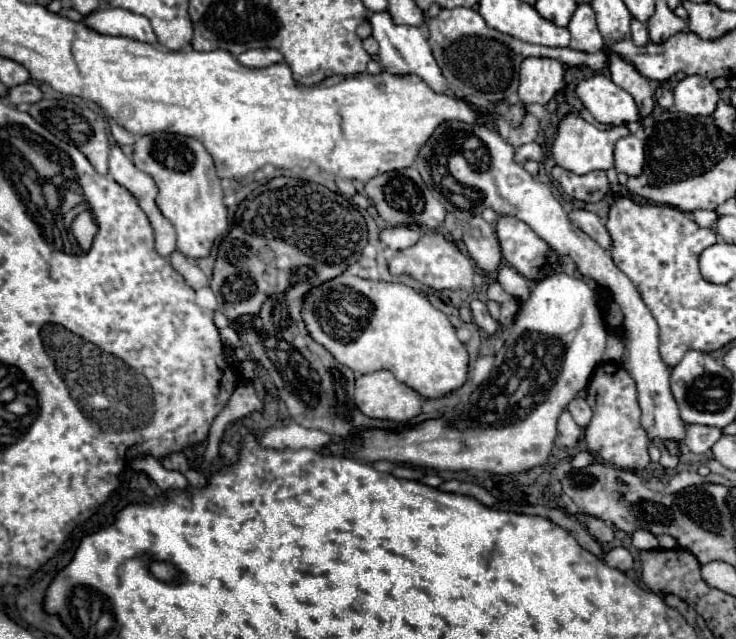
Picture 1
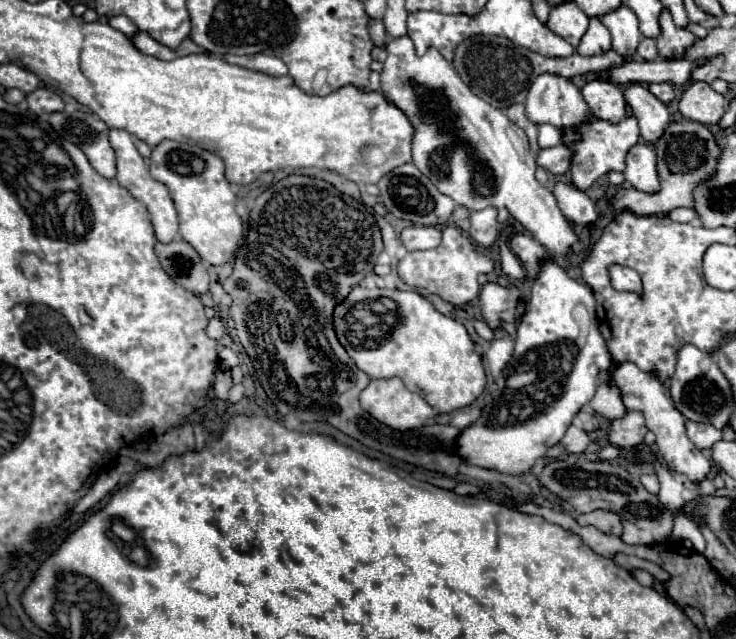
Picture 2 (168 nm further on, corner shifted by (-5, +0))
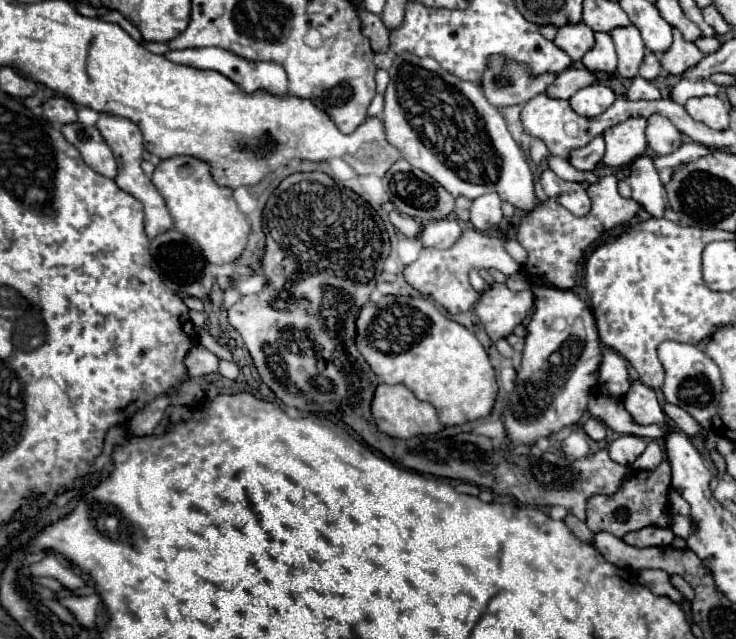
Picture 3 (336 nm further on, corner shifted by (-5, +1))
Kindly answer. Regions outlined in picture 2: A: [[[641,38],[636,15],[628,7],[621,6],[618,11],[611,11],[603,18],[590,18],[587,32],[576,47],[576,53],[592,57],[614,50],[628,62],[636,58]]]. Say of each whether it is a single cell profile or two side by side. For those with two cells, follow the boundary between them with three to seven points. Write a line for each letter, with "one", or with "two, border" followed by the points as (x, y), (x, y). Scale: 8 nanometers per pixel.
A: two, border (600, 18), (600, 22), (610, 35), (612, 49)

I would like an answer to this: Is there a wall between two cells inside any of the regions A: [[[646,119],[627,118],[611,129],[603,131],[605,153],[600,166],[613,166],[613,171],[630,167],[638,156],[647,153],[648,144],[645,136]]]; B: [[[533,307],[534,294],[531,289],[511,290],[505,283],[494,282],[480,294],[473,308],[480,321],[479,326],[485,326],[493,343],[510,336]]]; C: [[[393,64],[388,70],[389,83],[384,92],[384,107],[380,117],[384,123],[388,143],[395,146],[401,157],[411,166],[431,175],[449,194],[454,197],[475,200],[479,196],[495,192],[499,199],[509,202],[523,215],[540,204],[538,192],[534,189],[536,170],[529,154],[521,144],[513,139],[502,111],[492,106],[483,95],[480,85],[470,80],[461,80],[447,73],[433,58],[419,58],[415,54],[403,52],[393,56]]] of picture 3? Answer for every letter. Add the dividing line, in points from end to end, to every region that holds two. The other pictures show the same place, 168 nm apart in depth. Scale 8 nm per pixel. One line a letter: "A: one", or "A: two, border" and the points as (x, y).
A: one
B: one
C: one

